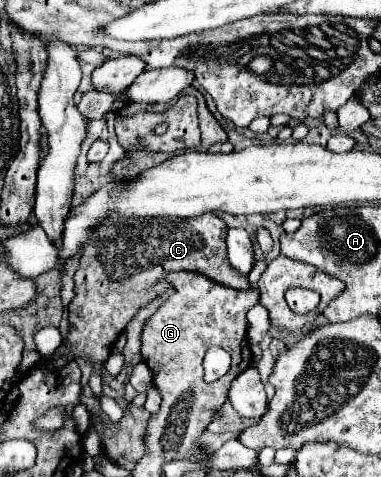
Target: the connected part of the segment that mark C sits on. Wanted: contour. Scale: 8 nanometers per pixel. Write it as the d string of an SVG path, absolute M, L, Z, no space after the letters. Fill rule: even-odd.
M205 213L195 219L145 219L145 221L135 221L131 225L103 225L97 229L95 237L91 243L87 243L79 269L75 273L75 297L69 303L69 319L73 323L73 329L67 337L67 345L61 345L47 363L51 367L63 367L67 361L75 359L77 355L87 357L91 363L105 363L111 345L117 341L117 337L123 333L127 323L133 319L139 307L149 303L155 295L163 293L169 285L165 281L165 275L171 271L199 271L207 275L209 279L231 287L231 289L251 289L247 275L239 275L227 259L227 247L225 247L225 237L227 237L227 225L223 219L219 219L213 213Z

